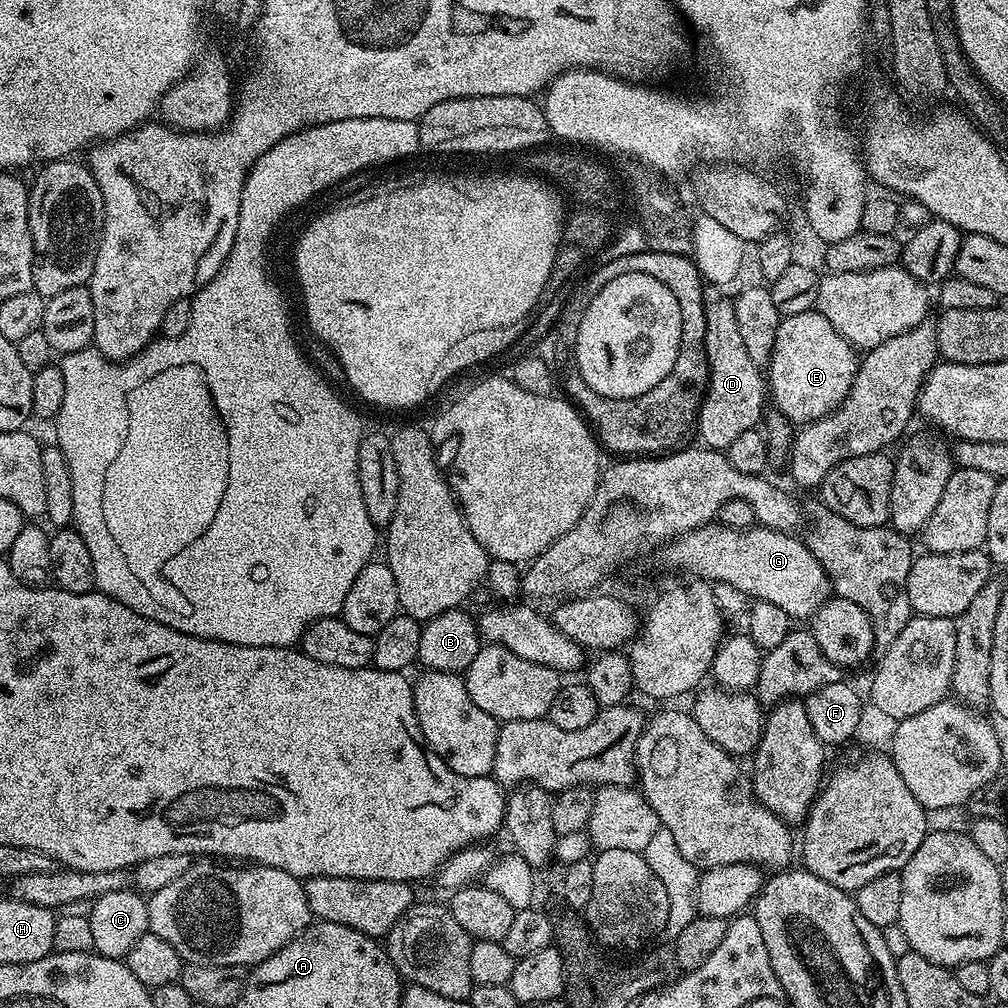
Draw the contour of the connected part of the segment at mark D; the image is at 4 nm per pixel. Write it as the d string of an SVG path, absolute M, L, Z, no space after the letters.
M731 299L716 300L707 305L707 313L708 391L700 407L698 436L700 432L704 439L701 441L707 447L726 450L740 434L755 429L761 423L766 412L766 380L761 365L754 363L742 342L735 303Z

